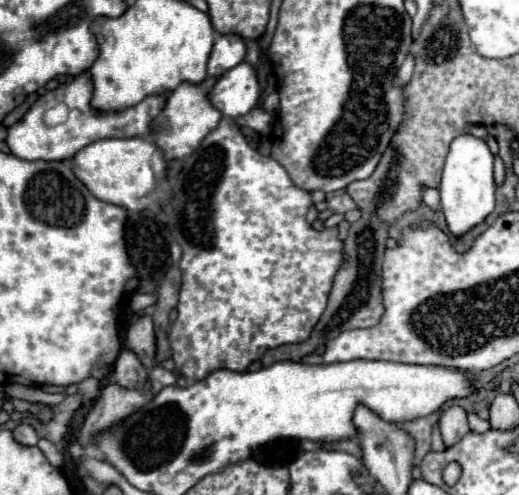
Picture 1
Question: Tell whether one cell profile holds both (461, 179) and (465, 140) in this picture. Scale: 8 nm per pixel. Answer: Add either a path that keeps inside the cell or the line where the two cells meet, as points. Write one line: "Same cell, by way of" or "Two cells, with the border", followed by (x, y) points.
Same cell, by way of (464, 160)

